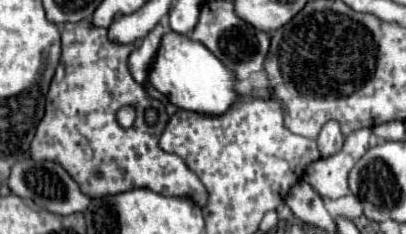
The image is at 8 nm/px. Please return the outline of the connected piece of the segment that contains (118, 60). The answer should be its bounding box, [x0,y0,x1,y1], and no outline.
[31,20,207,208]

